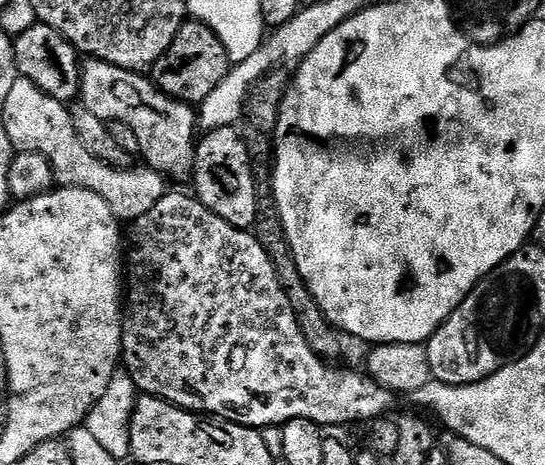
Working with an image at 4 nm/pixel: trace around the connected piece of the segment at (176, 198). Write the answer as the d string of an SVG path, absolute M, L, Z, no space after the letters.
M170 191L147 214L132 221L127 228L127 247L123 252L123 260L127 265L127 291L123 296L123 319L121 322L121 350L123 368L135 382L138 393L147 396L158 396L186 408L188 412L200 412L242 424L248 428L264 430L286 424L295 418L307 418L322 426L328 424L353 424L356 420L372 422L384 417L395 400L394 393L375 382L364 371L352 372L349 368L333 368L332 363L322 360L303 338L303 330L299 330L299 322L295 318L295 310L291 310L291 302L283 286L279 286L279 274L275 274L275 266L271 266L271 258L267 258L267 250L257 240L252 231L231 226L231 222L223 222L219 214L207 210L196 195L184 196L181 192Z

